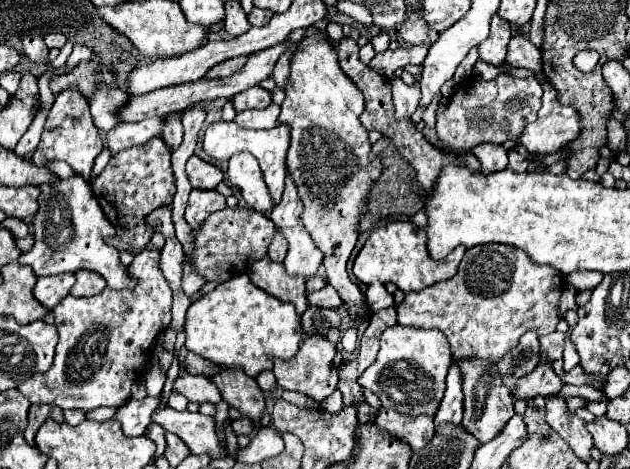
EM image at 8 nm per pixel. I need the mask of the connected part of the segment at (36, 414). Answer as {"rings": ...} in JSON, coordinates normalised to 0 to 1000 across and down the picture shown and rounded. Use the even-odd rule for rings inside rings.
{"rings":[[[52,861],[46,870],[46,904],[43,904],[40,921],[37,921],[43,947],[56,951],[56,925],[62,917],[62,908],[78,891],[87,896],[87,900],[100,900],[100,878],[94,870],[87,870],[87,866],[56,866]]]}

